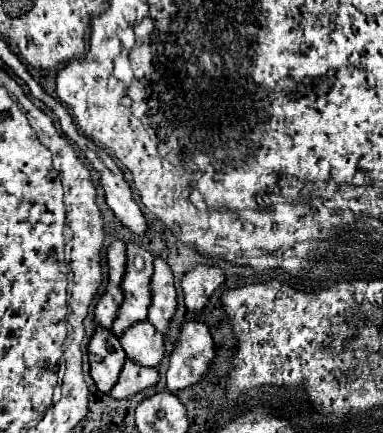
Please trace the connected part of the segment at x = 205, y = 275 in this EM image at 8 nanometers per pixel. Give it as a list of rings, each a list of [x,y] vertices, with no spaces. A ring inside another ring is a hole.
[[[197,264],[193,270],[189,270],[183,280],[183,296],[185,296],[185,306],[193,312],[201,312],[209,300],[209,296],[215,292],[225,282],[225,274],[219,266],[207,266],[207,264]]]

